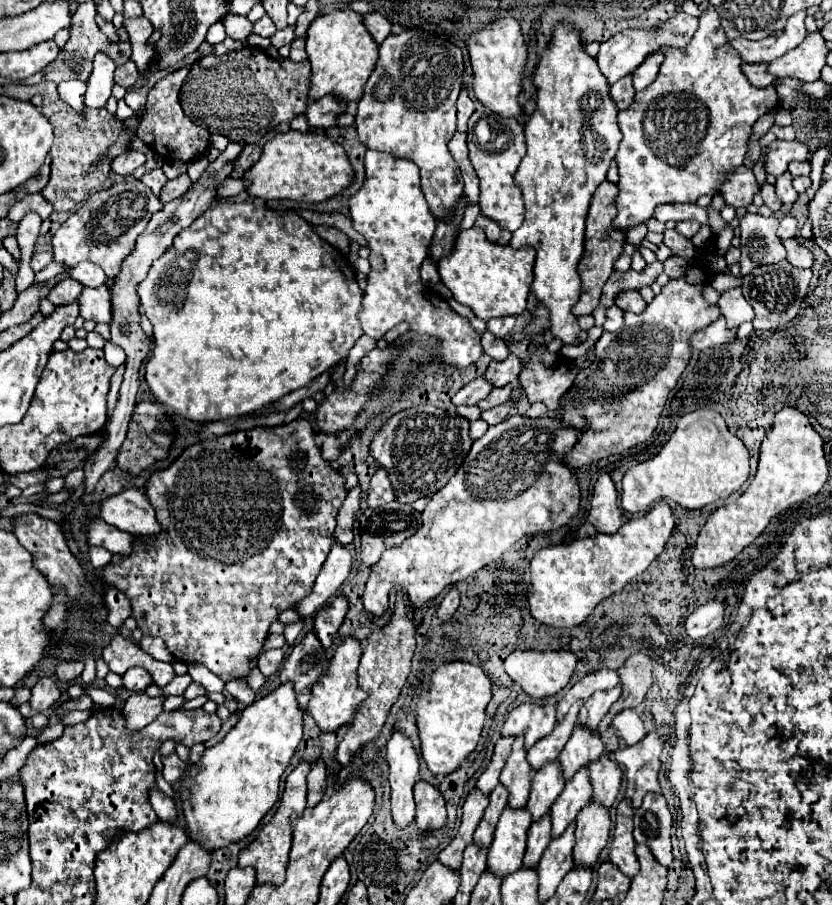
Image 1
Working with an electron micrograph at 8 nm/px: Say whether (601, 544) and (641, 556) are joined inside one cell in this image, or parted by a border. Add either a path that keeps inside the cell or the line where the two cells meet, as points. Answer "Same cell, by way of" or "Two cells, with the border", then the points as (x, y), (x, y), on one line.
Same cell, by way of (622, 547)

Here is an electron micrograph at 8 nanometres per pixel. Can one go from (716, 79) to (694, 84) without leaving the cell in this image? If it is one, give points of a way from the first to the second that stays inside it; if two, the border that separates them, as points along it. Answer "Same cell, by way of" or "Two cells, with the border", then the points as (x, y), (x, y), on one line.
Same cell, by way of (709, 94)

